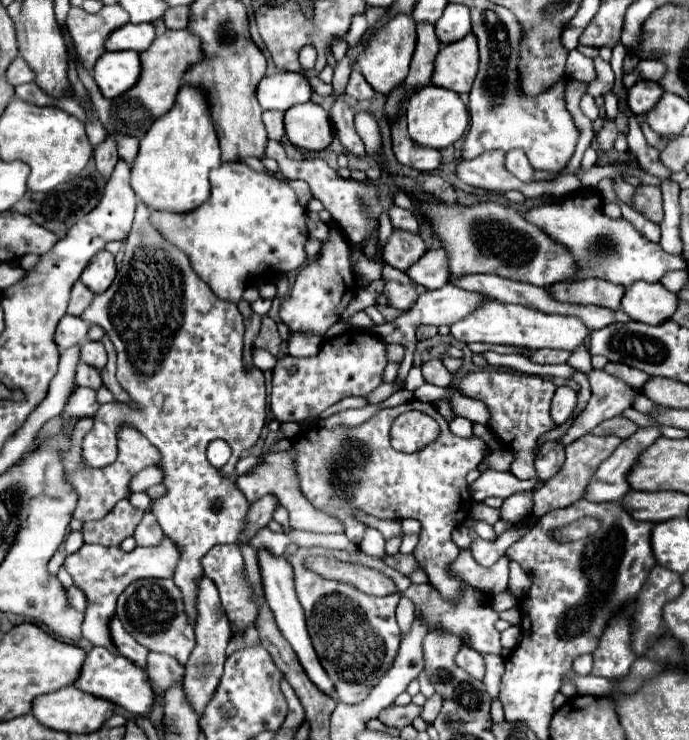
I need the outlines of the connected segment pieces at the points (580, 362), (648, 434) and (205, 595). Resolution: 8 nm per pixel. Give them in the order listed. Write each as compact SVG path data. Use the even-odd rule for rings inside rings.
M581 345L577 351L570 355L567 363L581 372L590 372L593 369L591 354L586 350L584 345Z
M653 427L639 429L635 435L625 439L617 451L601 463L601 467L595 471L593 481L585 489L583 499L593 503L605 503L605 501L621 501L623 495L631 489L625 475L633 467L637 455L649 447L661 433Z
M207 577L197 579L195 609L197 609L197 623L195 623L197 647L193 649L193 653L189 657L189 663L185 665L187 673L185 673L185 681L183 681L183 691L185 691L185 699L189 701L189 705L199 715L201 711L205 711L209 699L217 691L217 683L221 681L221 675L223 675L225 649L227 649L227 643L229 643L227 615L225 615L225 611L221 607L221 601L219 601L219 593L217 593L215 583L209 581Z

